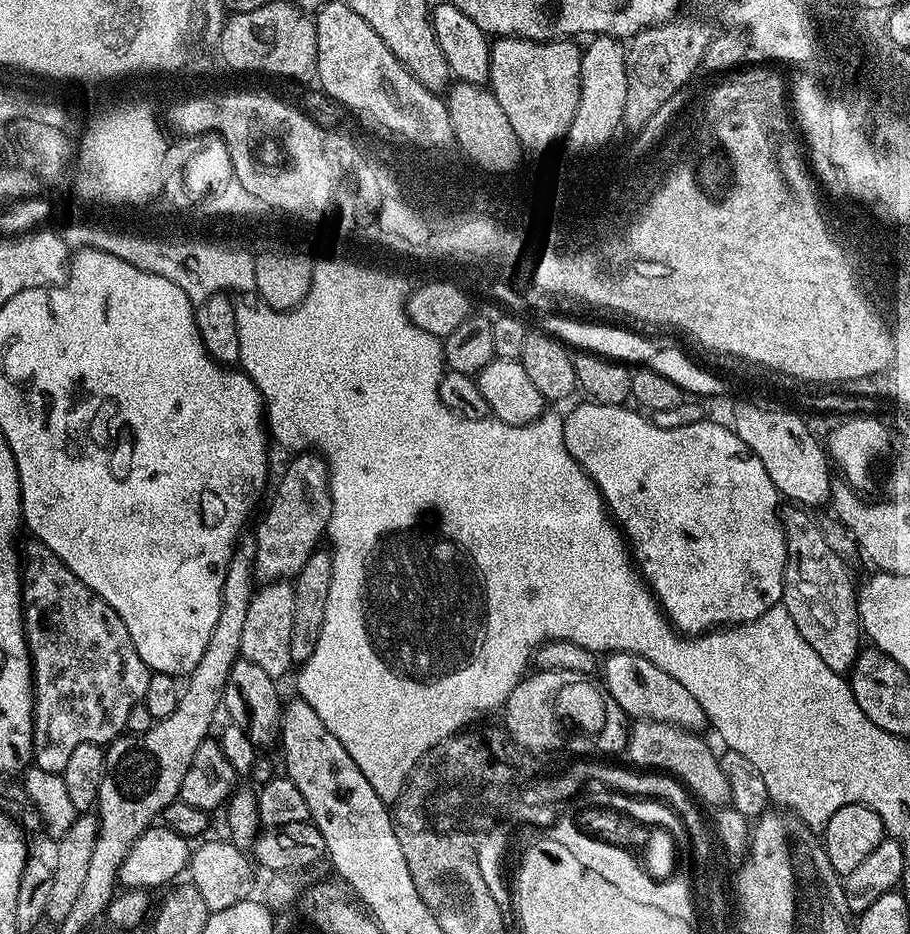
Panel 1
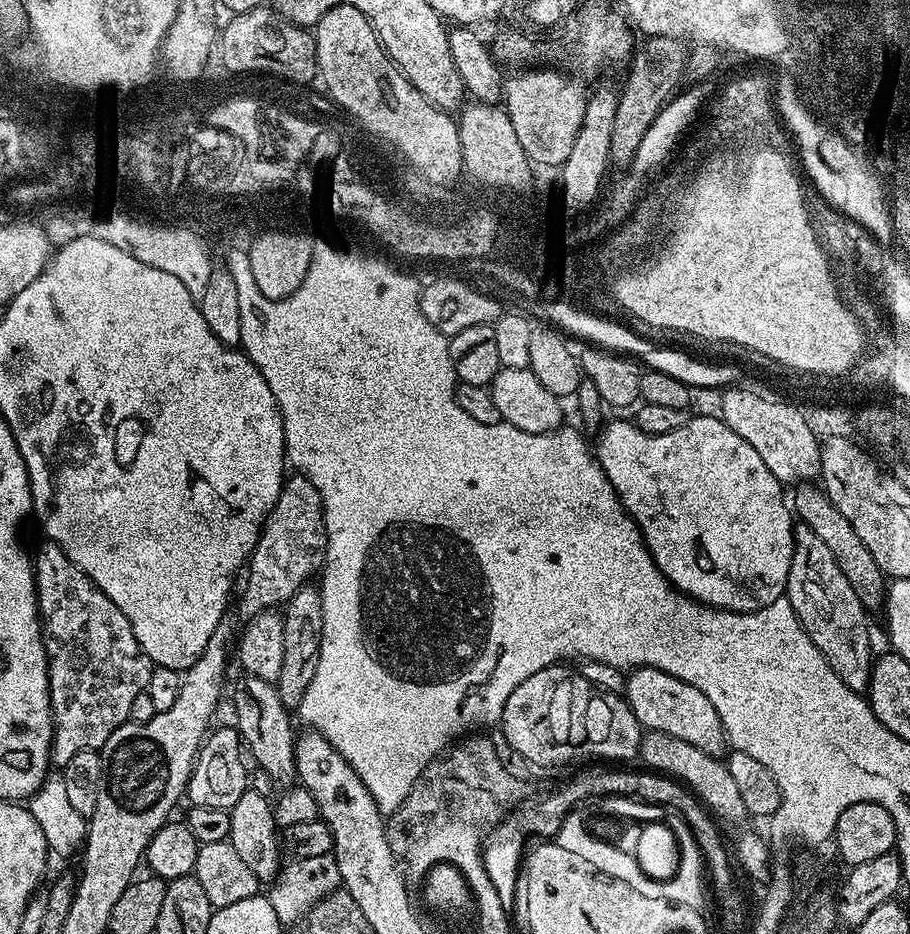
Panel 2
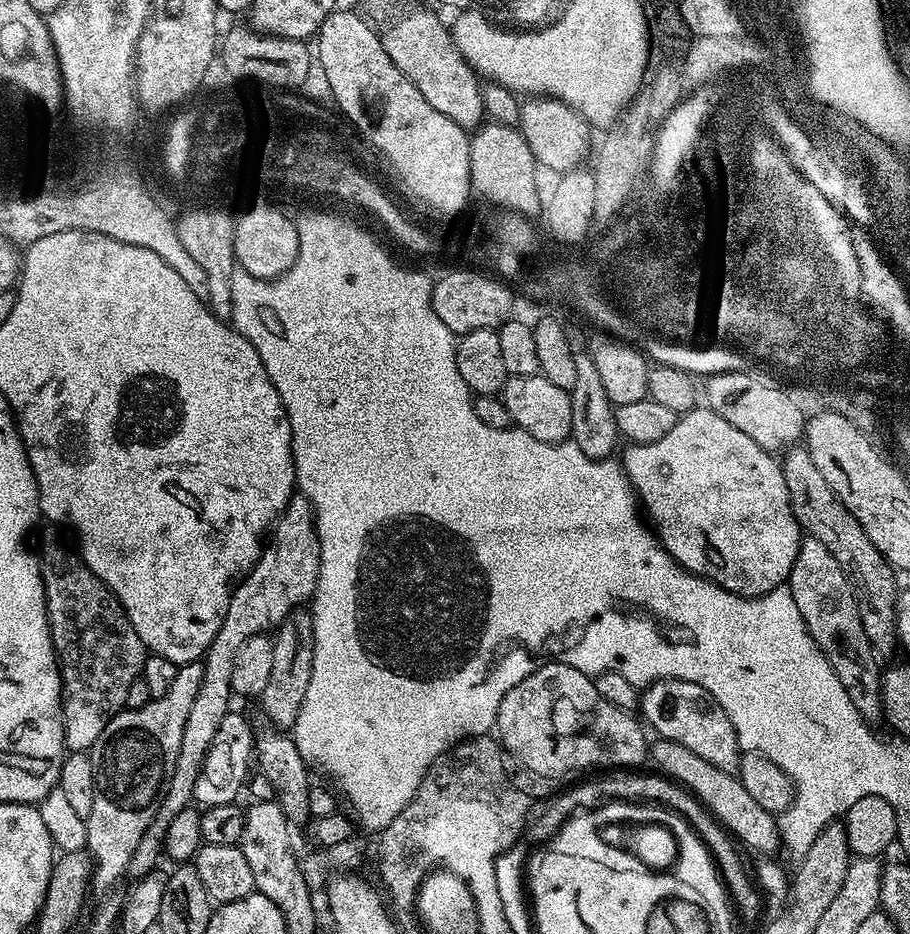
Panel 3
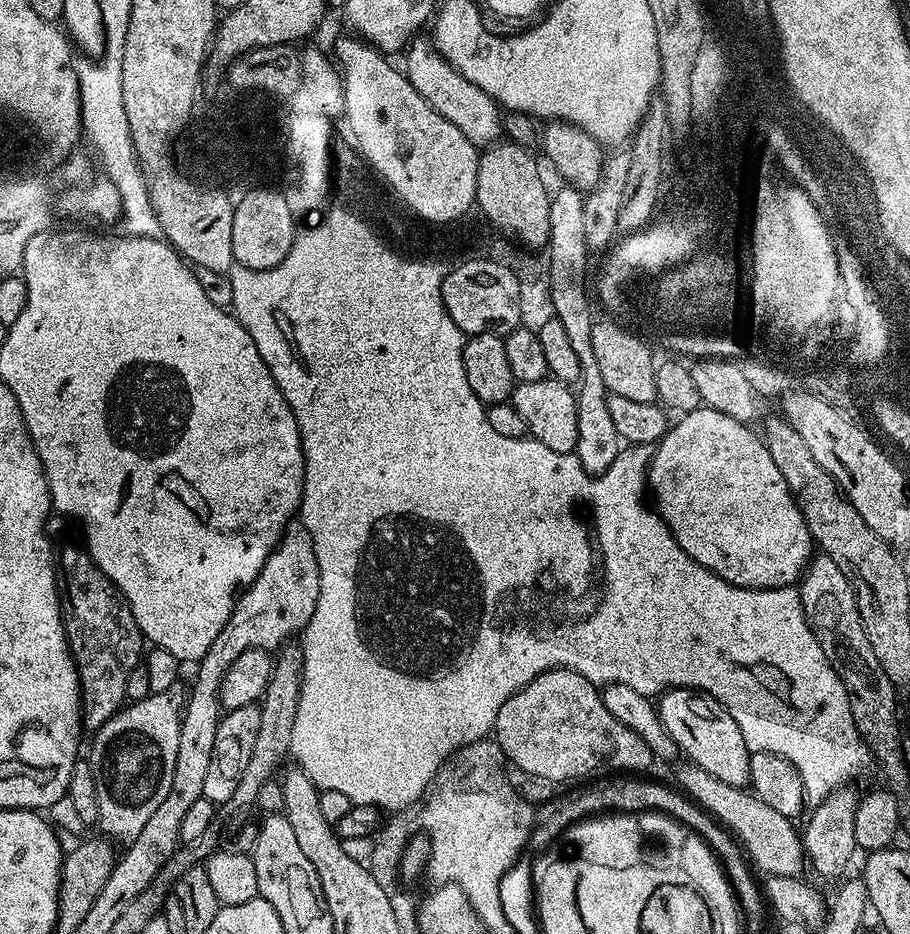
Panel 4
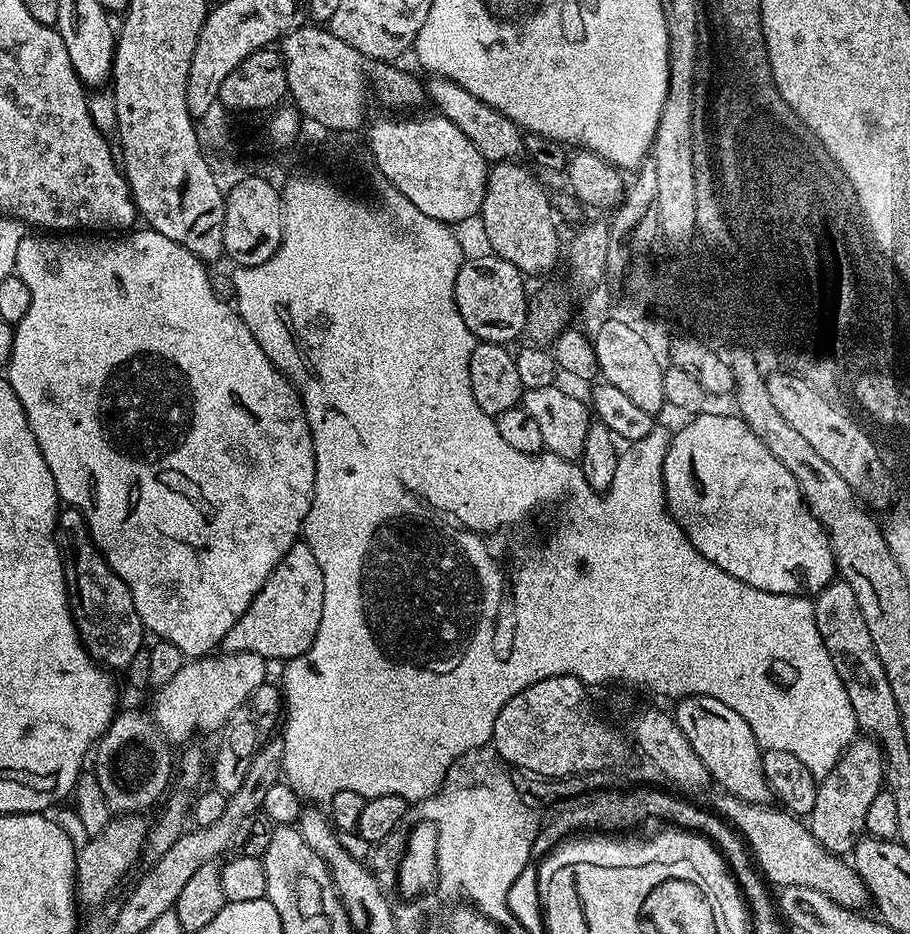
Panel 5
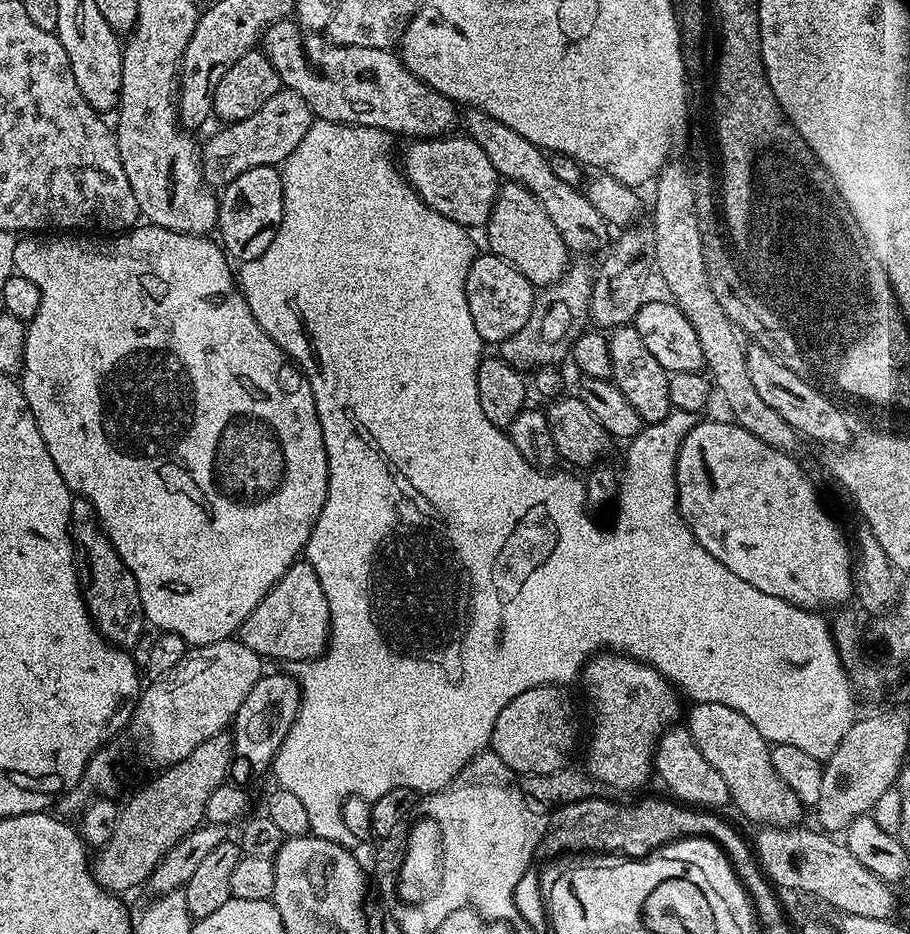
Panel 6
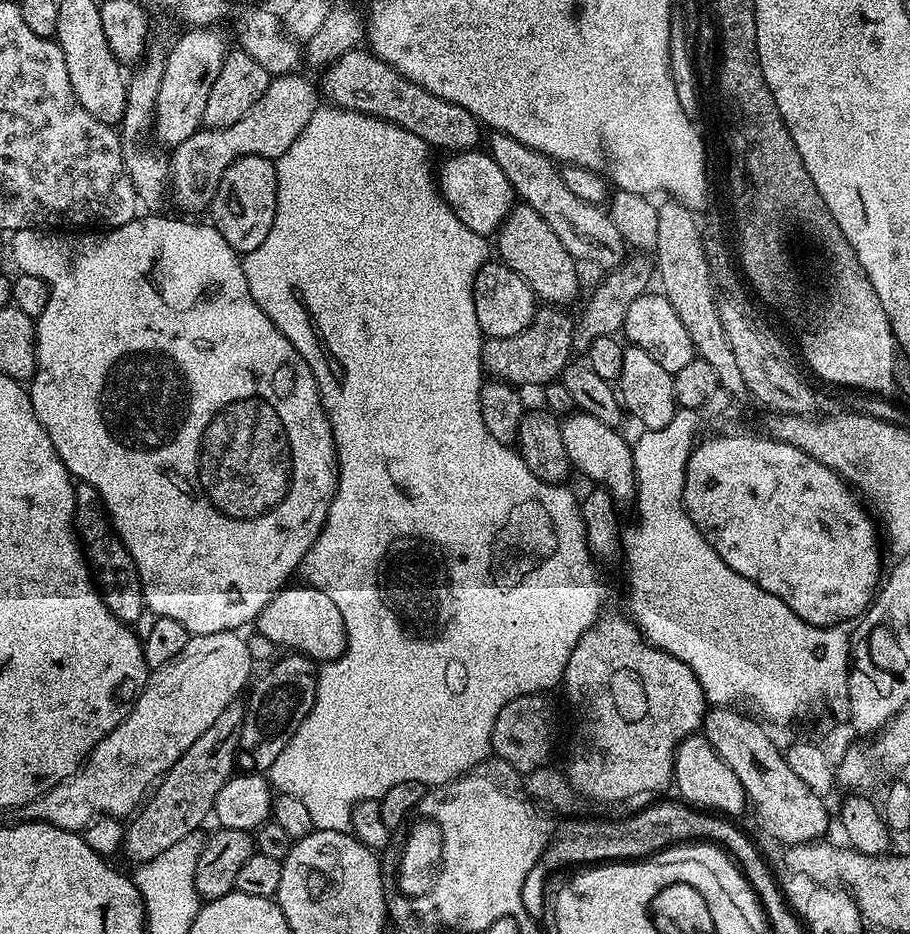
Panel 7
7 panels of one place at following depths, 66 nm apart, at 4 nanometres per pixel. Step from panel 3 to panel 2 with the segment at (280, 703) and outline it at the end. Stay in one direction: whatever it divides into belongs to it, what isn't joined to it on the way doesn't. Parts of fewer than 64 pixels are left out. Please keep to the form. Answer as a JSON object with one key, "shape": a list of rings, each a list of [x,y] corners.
{"shape":[[[309,582],[283,605],[282,639],[284,644],[282,672],[275,680],[275,686],[281,702],[289,710],[299,709],[302,698],[314,682],[314,674],[318,670],[318,654],[322,642],[322,594],[315,583]]]}

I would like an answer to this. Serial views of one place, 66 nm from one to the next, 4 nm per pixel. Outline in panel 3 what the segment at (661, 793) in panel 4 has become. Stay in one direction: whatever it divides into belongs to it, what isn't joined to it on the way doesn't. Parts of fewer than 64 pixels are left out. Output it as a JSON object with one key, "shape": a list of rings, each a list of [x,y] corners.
{"shape":[[[624,770],[619,774],[612,774],[616,776],[596,776],[593,780],[584,780],[581,784],[566,789],[565,792],[563,790],[557,791],[545,803],[549,804],[537,816],[535,813],[534,819],[527,825],[527,839],[544,840],[543,842],[551,841],[552,837],[560,832],[561,826],[572,816],[587,809],[597,808],[608,801],[631,801],[639,802],[642,805],[659,805],[680,815],[700,839],[704,841],[716,865],[716,870],[720,873],[720,879],[723,880],[728,895],[734,892],[755,892],[758,890],[757,885],[750,879],[749,869],[748,872],[744,869],[744,864],[740,861],[739,854],[736,853],[737,845],[734,843],[733,837],[725,831],[720,821],[687,788],[669,780],[663,774],[651,776],[650,773],[644,771]]]}

